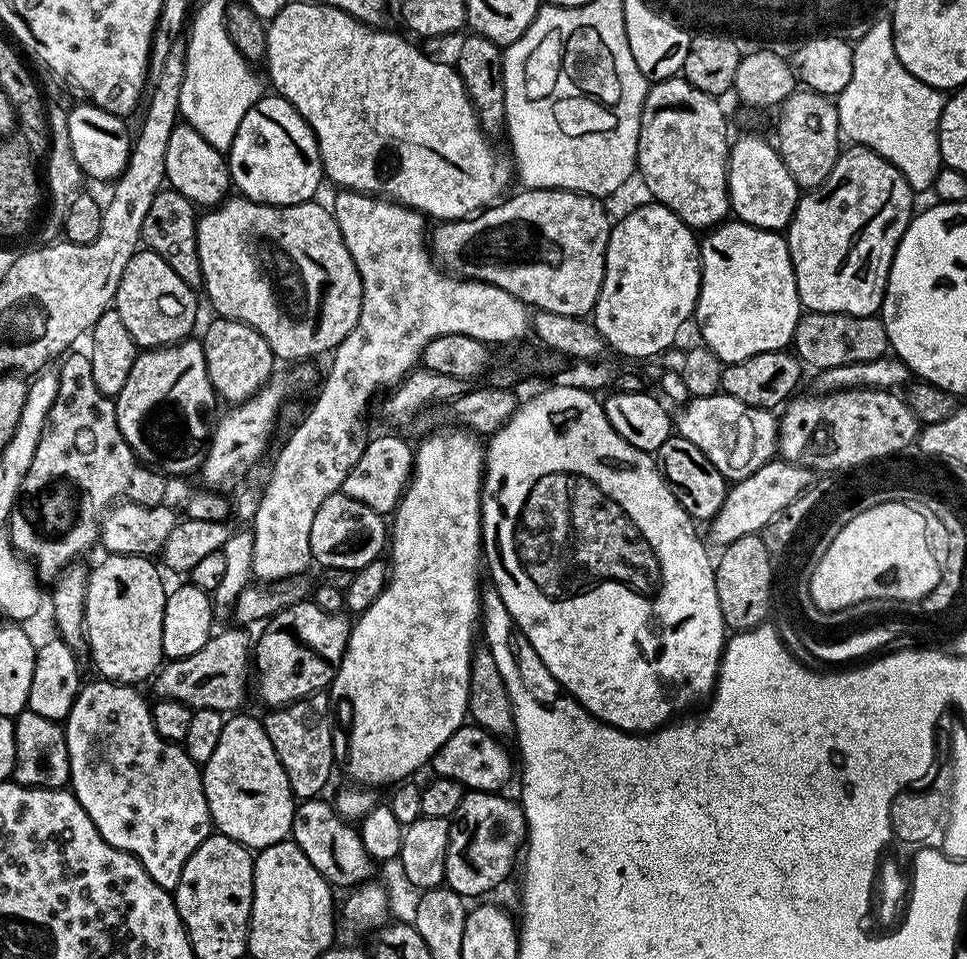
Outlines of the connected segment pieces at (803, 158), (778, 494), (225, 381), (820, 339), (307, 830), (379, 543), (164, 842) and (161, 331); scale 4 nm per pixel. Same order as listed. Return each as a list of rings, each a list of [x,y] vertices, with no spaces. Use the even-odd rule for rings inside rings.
[[[800,88],[778,106],[776,149],[801,191],[816,189],[829,177],[842,151],[842,135],[835,103],[819,92]]]
[[[773,458],[745,480],[737,480],[729,487],[722,508],[710,521],[712,540],[716,546],[738,542],[743,536],[755,536],[763,533],[764,527],[777,516],[787,504],[794,502],[807,488],[814,483],[811,468],[803,468],[783,458]]]
[[[215,318],[208,324],[208,329],[202,335],[204,353],[206,354],[206,370],[213,390],[221,401],[229,400],[229,405],[235,406],[248,400],[262,385],[273,379],[272,360],[274,354],[258,334],[246,322],[238,322],[227,318]]]
[[[805,311],[792,335],[791,347],[800,357],[801,365],[808,367],[809,364],[815,370],[823,370],[877,360],[886,355],[890,345],[886,326],[879,315],[855,316],[841,312]]]
[[[324,798],[302,800],[297,803],[296,813],[292,819],[290,838],[314,862],[314,870],[328,879],[329,884],[348,888],[351,884],[364,886],[369,883],[372,876],[374,861],[366,854],[362,846],[362,838],[359,831],[344,817],[336,813],[335,807],[328,804]],[[368,880],[368,881],[367,881]]]
[[[341,490],[330,494],[330,498],[318,506],[318,514],[314,514],[314,523],[310,526],[312,559],[324,568],[345,568],[345,573],[351,574],[381,559],[380,551],[383,548],[385,551],[389,536],[389,525],[381,513],[370,510],[370,506],[350,498]]]
[[[96,678],[93,684],[85,683],[76,696],[74,706],[70,710],[68,719],[63,721],[63,725],[66,734],[66,750],[70,758],[70,791],[78,798],[82,810],[86,810],[86,814],[90,814],[98,834],[102,834],[102,838],[110,846],[135,856],[146,870],[146,874],[150,874],[150,878],[154,878],[154,882],[158,882],[158,886],[175,890],[182,878],[182,866],[186,866],[190,854],[194,854],[194,850],[198,850],[198,846],[214,828],[204,793],[201,769],[185,754],[181,745],[171,744],[169,740],[162,738],[162,734],[158,734],[158,730],[154,730],[154,718],[149,701],[144,701],[144,696],[140,690],[131,684],[116,684],[112,680],[103,678]]]
[[[138,250],[130,262],[126,262],[126,270],[122,270],[122,282],[118,282],[114,307],[118,314],[122,314],[122,323],[126,330],[130,330],[130,338],[134,338],[137,349],[166,348],[193,335],[196,295],[189,284],[182,282],[182,278],[170,270],[170,262],[151,250]]]

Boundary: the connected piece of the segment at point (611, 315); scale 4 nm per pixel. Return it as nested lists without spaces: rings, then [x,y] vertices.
[[[647,202],[611,225],[606,246],[602,290],[596,299],[594,323],[609,349],[632,360],[648,360],[664,352],[676,340],[684,323],[693,319],[700,293],[700,246],[698,236],[678,214],[664,204]]]

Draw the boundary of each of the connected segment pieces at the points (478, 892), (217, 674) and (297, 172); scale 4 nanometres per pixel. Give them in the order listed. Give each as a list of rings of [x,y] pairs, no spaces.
[[[465,791],[458,810],[450,817],[450,842],[446,846],[444,884],[460,897],[484,898],[512,872],[516,855],[526,844],[528,823],[524,809],[515,799],[507,800],[500,792]]]
[[[232,626],[229,632],[217,631],[208,637],[206,646],[202,646],[202,650],[198,650],[198,654],[190,654],[181,660],[168,660],[157,671],[154,677],[154,685],[156,684],[156,696],[166,700],[180,700],[190,709],[209,708],[210,710],[218,710],[225,714],[235,713],[244,704],[244,695],[250,692],[250,680],[248,684],[248,672],[250,676],[250,657],[254,652],[253,637],[248,637],[243,627]]]
[[[275,94],[261,95],[256,104],[246,110],[246,118],[242,118],[238,134],[234,134],[226,159],[235,191],[259,204],[307,204],[315,197],[312,195],[319,190],[320,183],[326,180],[320,147],[312,127],[294,105]]]

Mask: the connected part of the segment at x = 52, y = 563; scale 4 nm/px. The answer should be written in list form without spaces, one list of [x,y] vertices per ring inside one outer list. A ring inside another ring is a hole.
[[[69,351],[59,361],[58,398],[54,398],[54,406],[50,406],[38,450],[34,450],[34,462],[30,462],[30,470],[26,470],[22,478],[16,507],[6,525],[8,537],[16,551],[25,561],[30,562],[41,581],[48,582],[55,582],[69,564],[77,563],[84,558],[80,556],[100,544],[100,523],[113,504],[131,502],[153,508],[156,504],[165,503],[164,495],[168,492],[169,484],[161,473],[148,467],[137,458],[134,450],[130,450],[118,426],[115,399],[98,390],[87,355],[83,351],[76,351]]]

